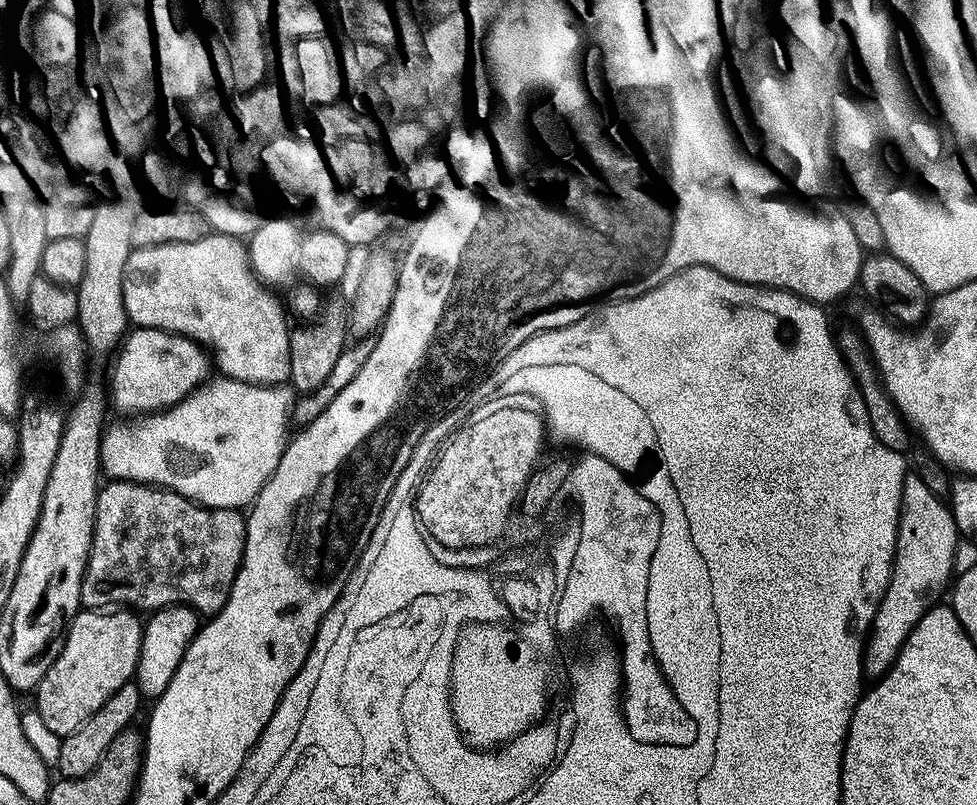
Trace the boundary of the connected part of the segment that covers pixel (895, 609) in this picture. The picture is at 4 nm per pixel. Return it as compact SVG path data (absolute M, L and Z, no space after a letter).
M915 474L905 475L904 479L908 482L908 504L900 504L896 560L892 563L892 577L871 625L872 637L868 640L868 653L864 656L869 670L876 673L881 671L882 666L896 661L913 626L939 601L936 599L943 592L945 595L954 576L952 559L956 553L958 533L951 507L933 493L928 496L930 490L926 486L920 488L920 480Z

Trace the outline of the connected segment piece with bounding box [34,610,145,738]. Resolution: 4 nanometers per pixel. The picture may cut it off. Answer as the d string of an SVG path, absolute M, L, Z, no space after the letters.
M116 610L108 615L112 614L104 620L105 626L112 631L105 636L100 632L87 632L88 624L84 620L76 620L73 624L71 621L70 628L76 633L73 636L72 633L65 635L58 658L54 658L50 670L46 670L34 689L40 720L56 738L69 736L78 730L120 687L136 675L140 637L145 625L135 611Z

